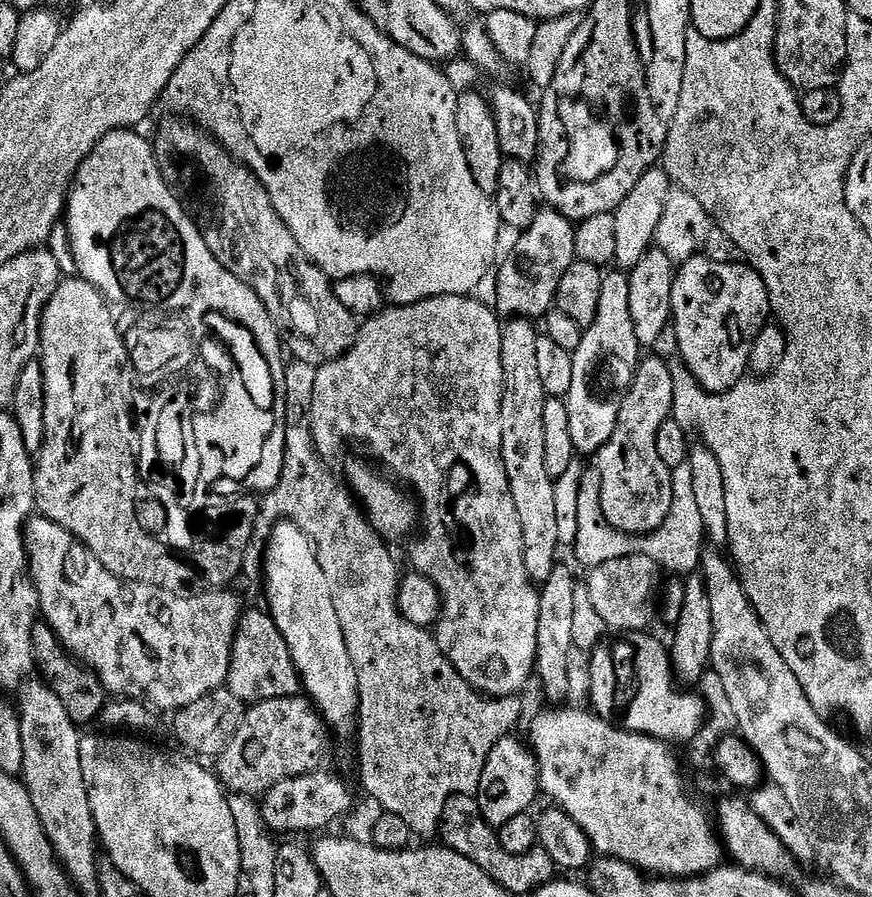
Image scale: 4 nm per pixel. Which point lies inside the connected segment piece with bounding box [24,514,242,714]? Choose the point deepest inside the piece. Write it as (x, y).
(166, 649)

